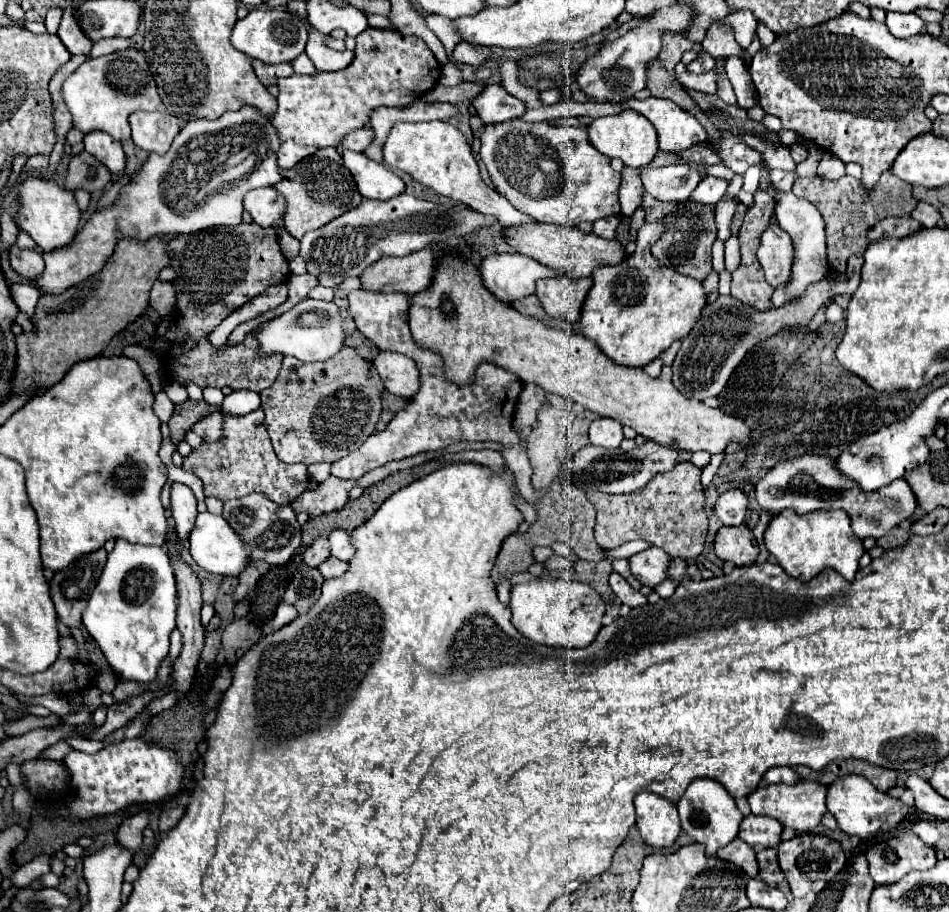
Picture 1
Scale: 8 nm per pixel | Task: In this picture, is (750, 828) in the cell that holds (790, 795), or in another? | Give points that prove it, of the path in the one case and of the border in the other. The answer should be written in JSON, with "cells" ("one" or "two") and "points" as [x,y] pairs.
{"cells":"two","points":[[751,813],[774,818],[775,820],[778,820],[784,827]]}

